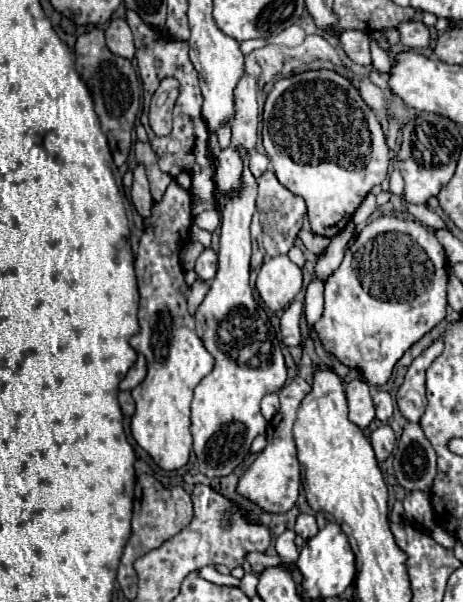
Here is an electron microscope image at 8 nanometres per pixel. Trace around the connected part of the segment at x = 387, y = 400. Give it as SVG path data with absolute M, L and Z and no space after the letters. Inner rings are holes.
M378 390L374 394L374 406L376 406L376 418L380 422L388 422L388 418L392 416L394 412L394 402L392 402L392 396L386 392L386 390Z

